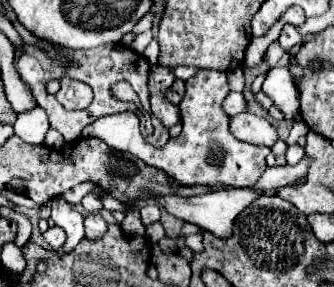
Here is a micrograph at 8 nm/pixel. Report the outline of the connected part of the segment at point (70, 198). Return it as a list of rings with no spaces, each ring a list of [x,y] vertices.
[[[79,184],[79,186],[71,188],[71,190],[67,190],[67,192],[63,194],[63,198],[65,198],[69,204],[79,204],[81,198],[91,192],[91,188],[97,188],[97,186],[95,186],[95,184]]]

